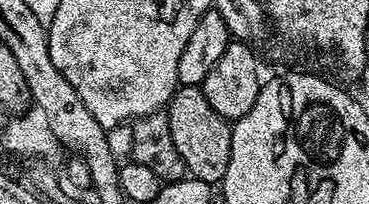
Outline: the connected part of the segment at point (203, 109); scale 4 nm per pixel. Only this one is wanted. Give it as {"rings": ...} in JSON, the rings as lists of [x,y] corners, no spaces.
{"rings":[[[179,85],[164,110],[168,116],[168,128],[172,128],[172,144],[180,152],[189,177],[199,178],[211,184],[221,183],[224,172],[228,172],[228,160],[232,152],[231,123],[204,96],[201,86]]]}

